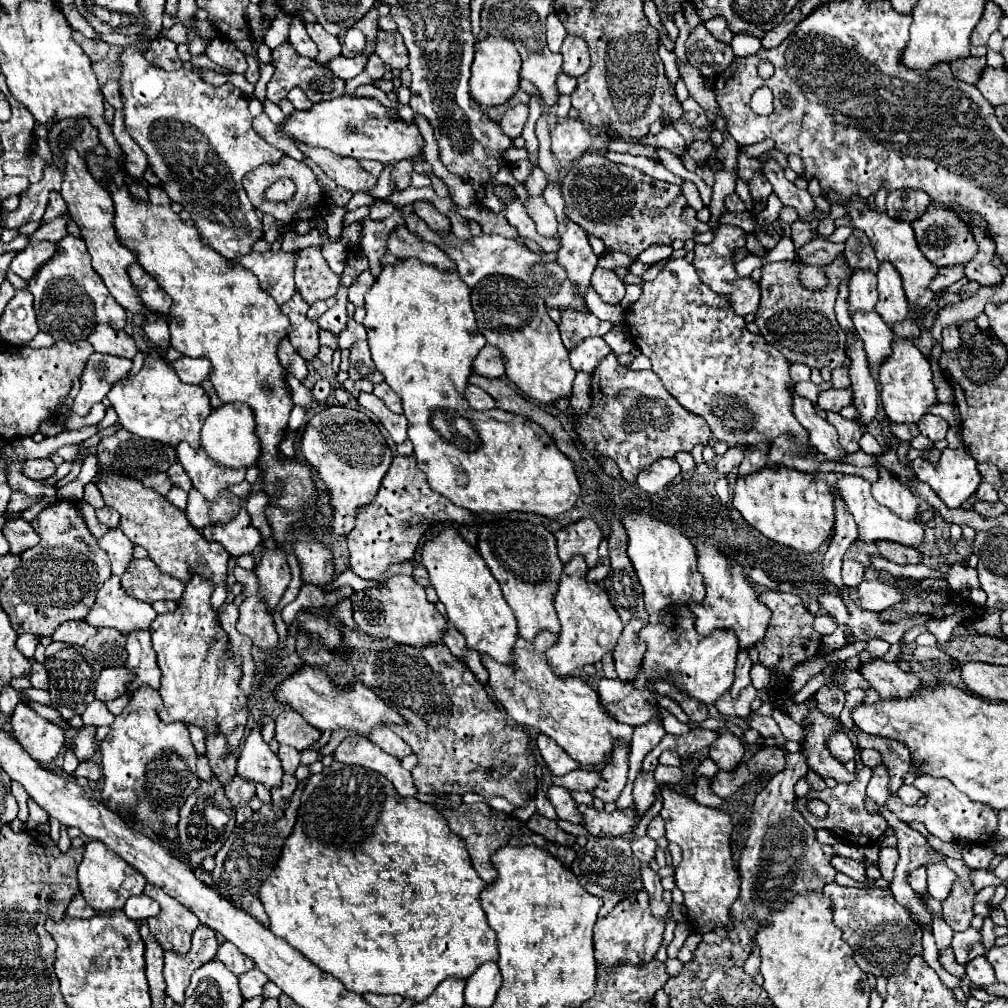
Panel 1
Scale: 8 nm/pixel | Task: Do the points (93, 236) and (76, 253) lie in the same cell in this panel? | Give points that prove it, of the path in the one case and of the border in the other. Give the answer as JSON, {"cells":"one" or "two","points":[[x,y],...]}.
{"cells":"two","points":[[81,237],[91,255],[92,267],[100,275],[112,297],[127,312]]}

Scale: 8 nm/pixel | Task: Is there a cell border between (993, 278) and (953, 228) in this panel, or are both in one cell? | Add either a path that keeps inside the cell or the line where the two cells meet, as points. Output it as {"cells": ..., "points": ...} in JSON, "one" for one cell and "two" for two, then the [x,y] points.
{"cells":"two","points":[[965,266],[966,263],[970,263],[976,257],[979,249],[970,227]]}

